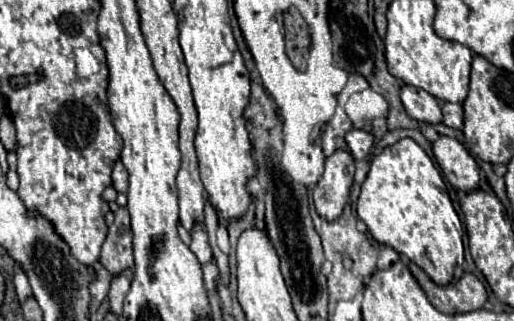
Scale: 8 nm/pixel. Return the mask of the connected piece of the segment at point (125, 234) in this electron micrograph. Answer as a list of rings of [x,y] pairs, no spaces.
[[[119,207],[115,213],[115,221],[109,227],[107,239],[103,243],[103,251],[99,261],[113,273],[119,275],[123,269],[133,265],[133,249],[131,249],[131,223],[125,207]]]

